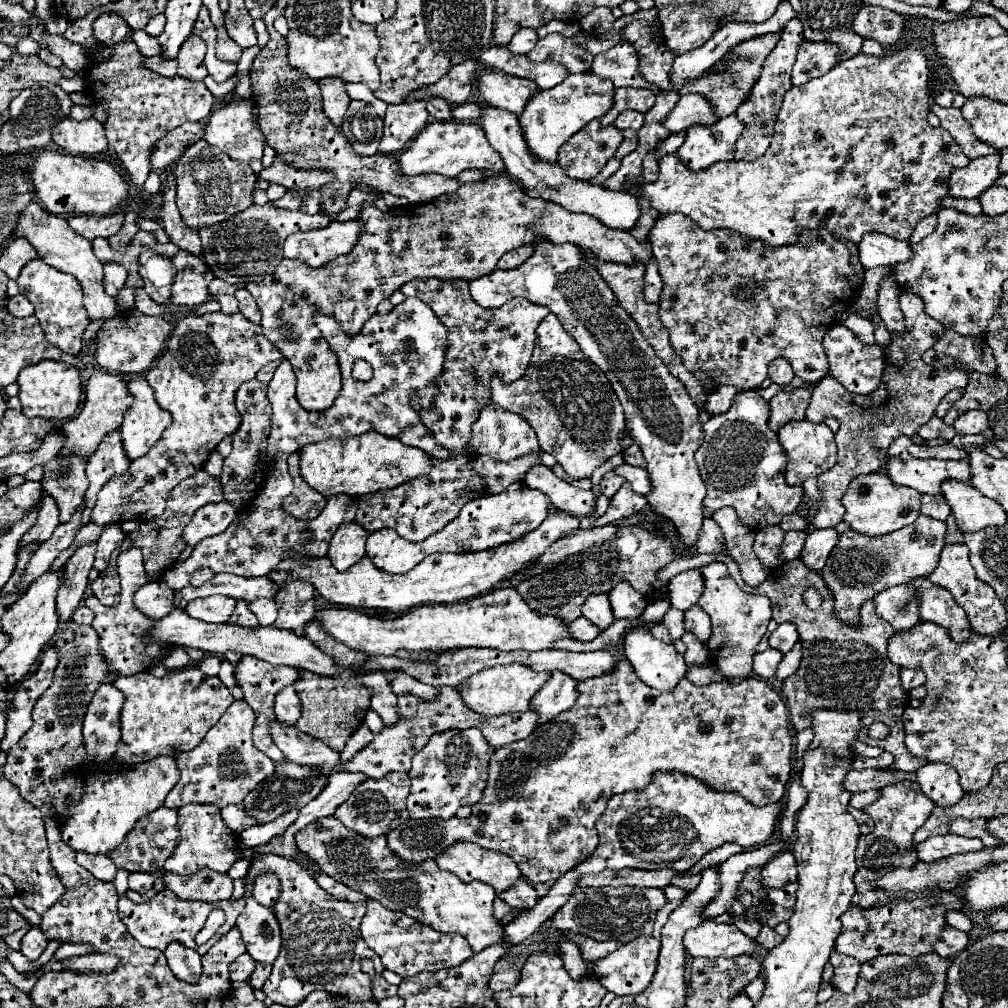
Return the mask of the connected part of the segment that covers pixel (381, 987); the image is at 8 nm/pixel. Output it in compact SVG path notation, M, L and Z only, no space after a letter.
M375 976L375 984L373 984L373 998L375 998L375 1000L383 1000L385 996L397 996L397 988L391 986L389 982L385 982L383 976Z

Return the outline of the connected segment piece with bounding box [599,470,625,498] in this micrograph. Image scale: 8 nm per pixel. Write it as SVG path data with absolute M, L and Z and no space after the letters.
M611 470L611 472L607 472L607 474L603 476L603 480L601 480L601 484L599 484L599 492L601 492L603 496L611 498L611 496L621 488L623 482L625 482L625 480Z

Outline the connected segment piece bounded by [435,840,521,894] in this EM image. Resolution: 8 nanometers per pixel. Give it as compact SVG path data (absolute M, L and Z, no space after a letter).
M463 840L443 850L435 862L441 870L455 872L463 882L481 880L489 884L497 894L505 892L521 878L517 864L509 856Z

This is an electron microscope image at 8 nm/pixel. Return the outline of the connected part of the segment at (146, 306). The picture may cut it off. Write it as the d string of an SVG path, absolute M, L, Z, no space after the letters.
M137 288L135 290L135 308L141 310L143 314L147 314L147 316L163 316L165 314L165 308L161 304L155 304L147 296L147 292L143 288Z

